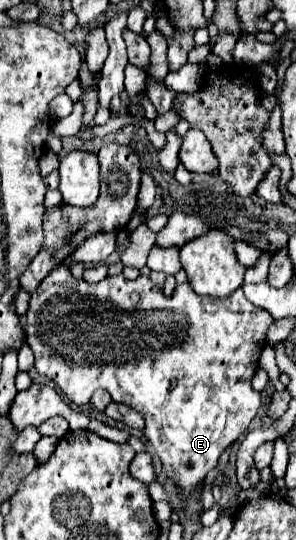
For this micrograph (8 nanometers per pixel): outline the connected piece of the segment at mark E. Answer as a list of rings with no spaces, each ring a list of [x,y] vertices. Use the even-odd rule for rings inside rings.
[[[63,265],[55,267],[41,281],[41,285],[37,287],[37,291],[31,295],[31,305],[29,305],[29,311],[27,311],[25,317],[27,317],[27,343],[29,343],[29,347],[35,353],[35,369],[37,369],[37,373],[47,375],[49,379],[53,379],[59,385],[59,389],[67,395],[67,399],[71,403],[85,405],[87,403],[87,391],[107,389],[117,403],[125,403],[125,405],[133,407],[145,419],[143,435],[147,437],[147,441],[157,451],[167,479],[177,487],[177,491],[183,493],[183,497],[187,501],[185,517],[193,519],[201,511],[201,507],[197,503],[195,489],[201,485],[201,481],[205,479],[205,475],[217,465],[221,453],[233,441],[241,439],[241,435],[247,431],[251,419],[257,415],[257,411],[261,407],[261,393],[251,387],[251,379],[253,379],[253,375],[257,371],[257,361],[259,361],[259,355],[261,355],[261,351],[265,347],[265,333],[267,333],[267,327],[271,325],[273,317],[265,309],[253,305],[245,297],[243,289],[237,289],[237,291],[233,291],[227,297],[205,297],[205,295],[197,295],[191,289],[189,283],[183,283],[183,285],[175,287],[175,291],[173,291],[171,297],[165,297],[163,289],[157,287],[157,285],[153,285],[151,279],[149,279],[149,275],[139,275],[135,281],[127,281],[123,275],[115,275],[115,277],[107,277],[107,279],[95,283],[95,285],[89,285],[85,279],[75,279],[71,275],[71,271],[67,271]]]

